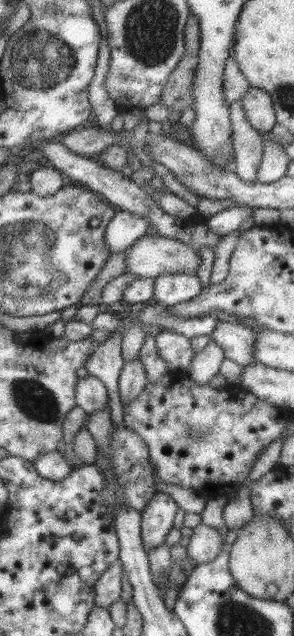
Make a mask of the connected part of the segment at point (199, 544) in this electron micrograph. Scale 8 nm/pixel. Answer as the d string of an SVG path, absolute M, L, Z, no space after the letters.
M202 521L192 527L193 533L185 546L188 559L196 565L213 561L222 550L223 537Z

